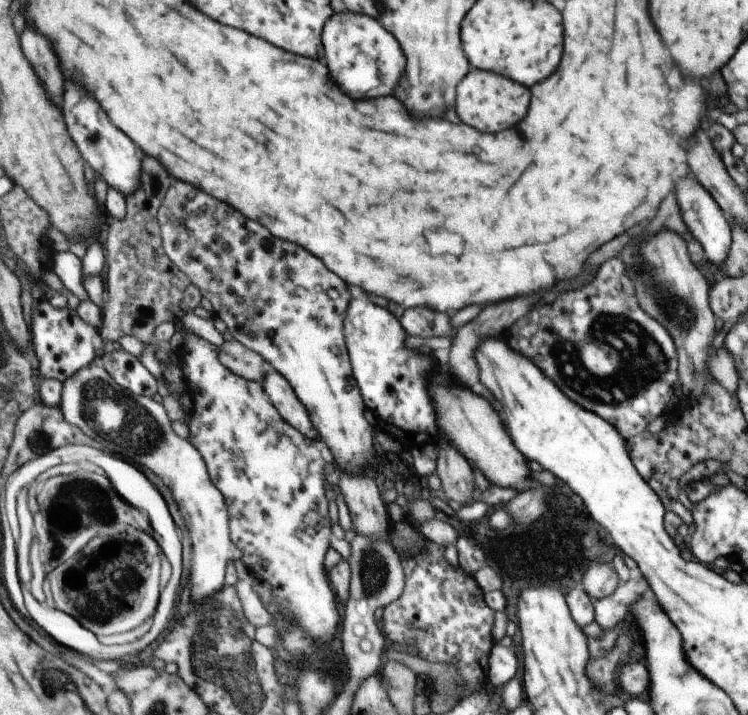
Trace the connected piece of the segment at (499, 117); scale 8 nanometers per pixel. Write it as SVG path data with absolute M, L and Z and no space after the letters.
M470 69L470 72L462 78L457 88L459 98L456 98L455 112L459 120L467 126L475 126L479 132L499 132L503 128L515 126L527 110L530 89L513 79L507 78L491 71Z

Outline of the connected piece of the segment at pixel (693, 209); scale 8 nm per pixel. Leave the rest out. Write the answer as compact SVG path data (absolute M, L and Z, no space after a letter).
M691 178L679 180L679 186L675 190L675 198L677 198L685 226L689 228L692 238L697 240L703 249L704 259L715 268L715 271L721 271L729 244L732 243L732 230L729 228L729 221L725 220L721 209L713 202L713 198L703 190L703 186L699 186Z

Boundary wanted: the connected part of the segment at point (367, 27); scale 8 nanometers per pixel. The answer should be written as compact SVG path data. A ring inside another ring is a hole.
M335 13L335 18L329 18L322 30L322 46L325 48L325 64L327 70L331 72L331 78L335 78L335 82L339 82L339 86L343 86L343 90L347 90L347 94L351 94L351 98L369 100L369 98L389 96L403 74L403 54L399 50L399 44L395 42L395 38L389 32L383 30L378 19L365 14ZM357 54L361 54L365 64L373 64L375 74L377 74L377 86L373 86L365 92L353 90L353 86L351 86L353 84L353 66L351 64Z

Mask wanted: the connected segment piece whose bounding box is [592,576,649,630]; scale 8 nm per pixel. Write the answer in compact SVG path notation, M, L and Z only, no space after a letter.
M641 576L618 584L611 596L592 601L594 621L602 630L611 630L621 620L628 618L628 609L648 588L646 579Z

